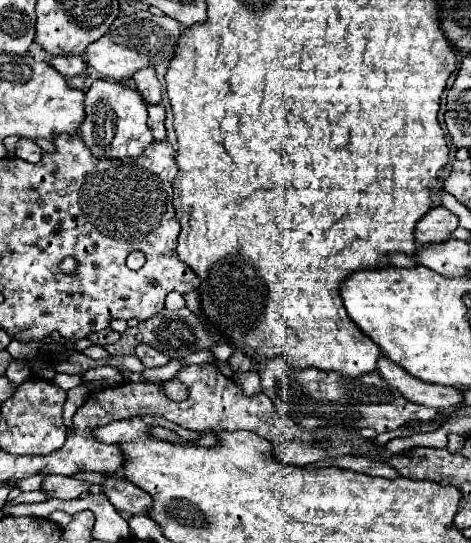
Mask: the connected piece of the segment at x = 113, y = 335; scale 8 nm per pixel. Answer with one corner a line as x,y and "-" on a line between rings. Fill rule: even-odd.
108,327
100,332
89,334
87,339
94,344
105,346
116,343
116,340
119,339
119,335
116,331
113,331
110,327

